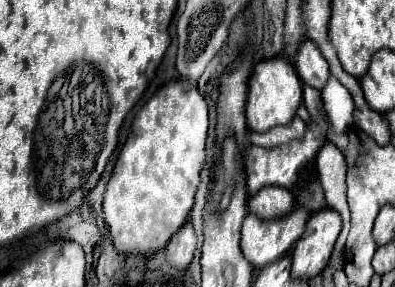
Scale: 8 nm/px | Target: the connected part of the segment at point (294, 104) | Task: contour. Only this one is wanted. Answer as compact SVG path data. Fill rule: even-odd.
M276 56L260 60L248 80L248 98L246 98L246 124L254 132L266 132L274 126L284 126L292 120L302 102L302 82L290 64L288 58Z

